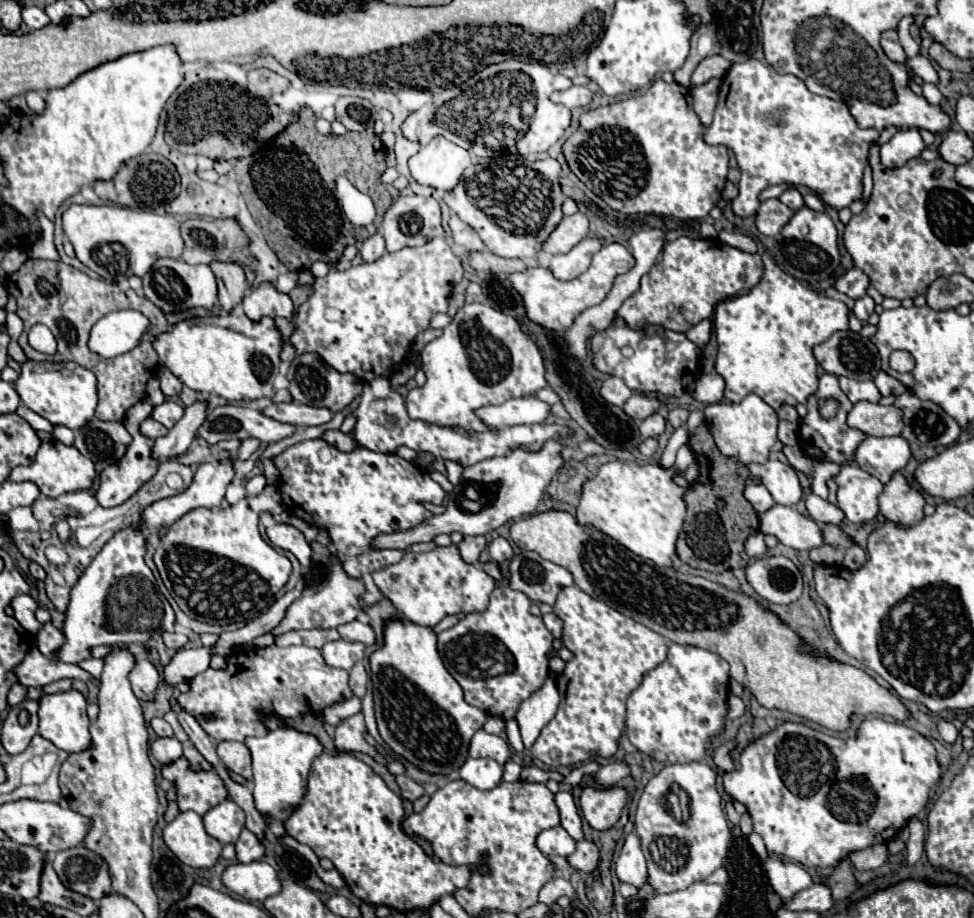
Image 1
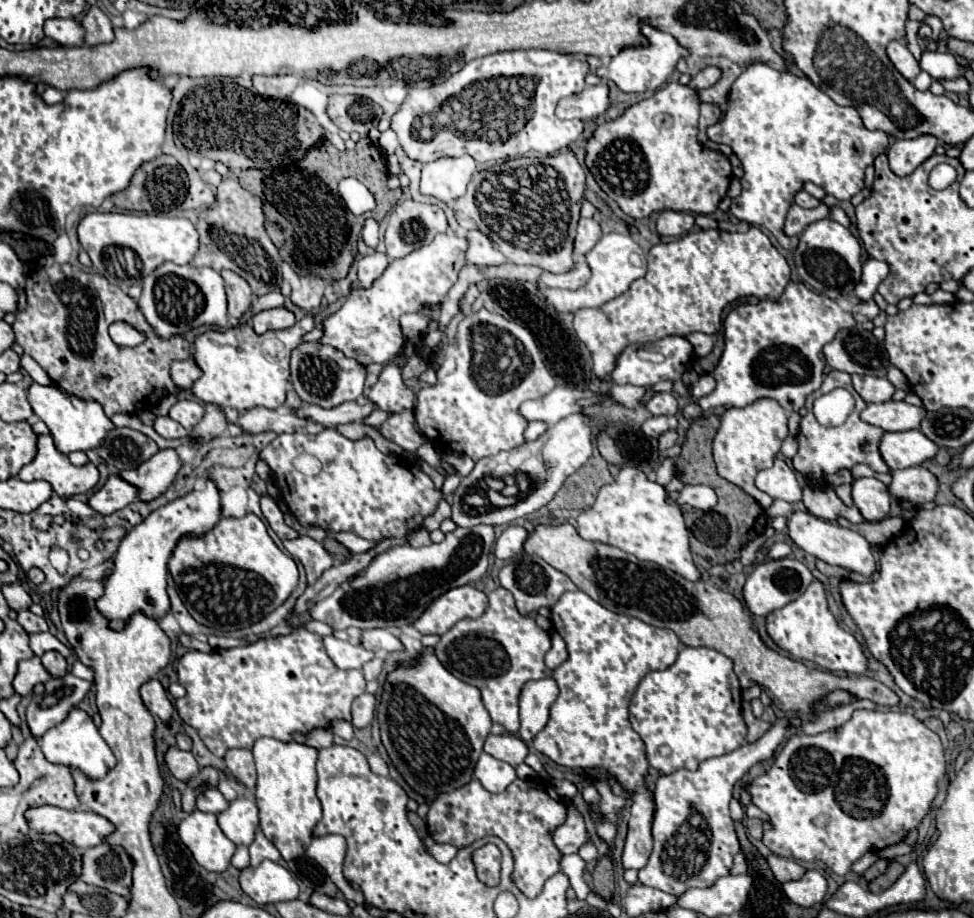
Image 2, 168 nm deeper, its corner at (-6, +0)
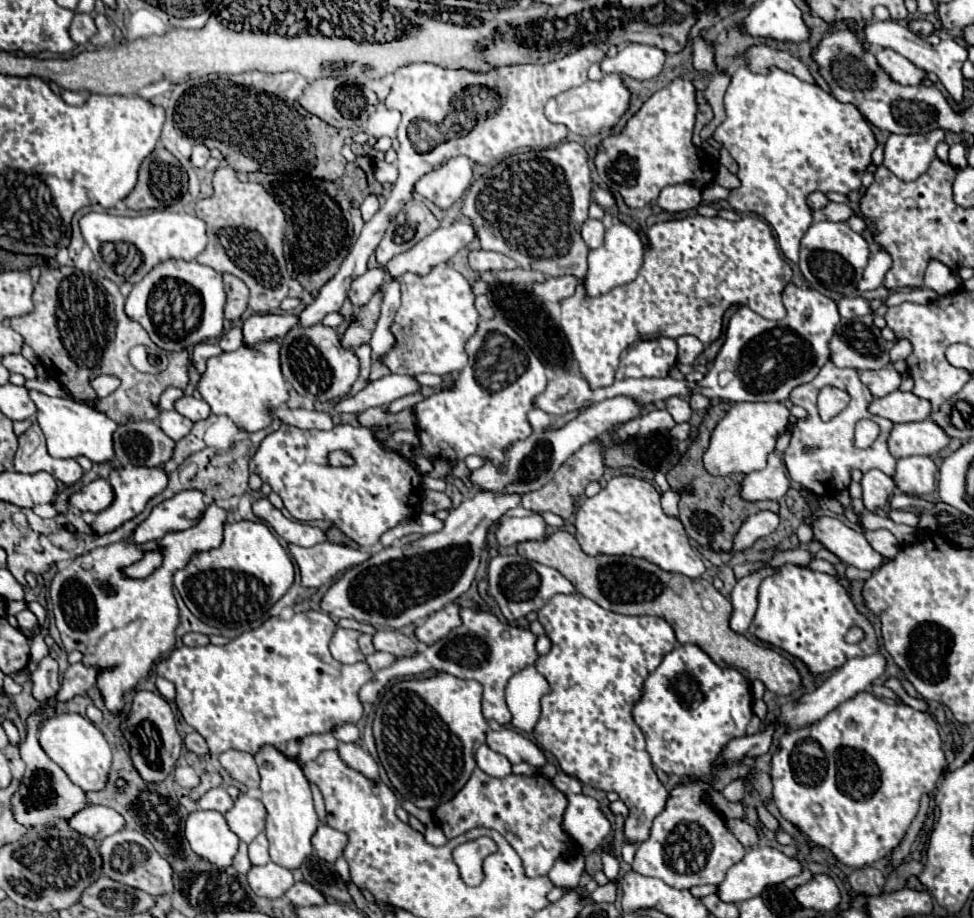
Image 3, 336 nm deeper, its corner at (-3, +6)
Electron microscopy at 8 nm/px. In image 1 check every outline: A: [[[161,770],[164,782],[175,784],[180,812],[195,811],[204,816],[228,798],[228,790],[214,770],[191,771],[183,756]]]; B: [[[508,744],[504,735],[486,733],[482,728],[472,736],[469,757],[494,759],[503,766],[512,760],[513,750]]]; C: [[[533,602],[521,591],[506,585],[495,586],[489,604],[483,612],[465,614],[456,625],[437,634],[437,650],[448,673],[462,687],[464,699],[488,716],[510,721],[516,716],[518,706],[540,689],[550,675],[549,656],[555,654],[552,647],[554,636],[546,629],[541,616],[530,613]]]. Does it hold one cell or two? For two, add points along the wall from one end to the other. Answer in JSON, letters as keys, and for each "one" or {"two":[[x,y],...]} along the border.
{"A":"one","B":"one","C":"one"}

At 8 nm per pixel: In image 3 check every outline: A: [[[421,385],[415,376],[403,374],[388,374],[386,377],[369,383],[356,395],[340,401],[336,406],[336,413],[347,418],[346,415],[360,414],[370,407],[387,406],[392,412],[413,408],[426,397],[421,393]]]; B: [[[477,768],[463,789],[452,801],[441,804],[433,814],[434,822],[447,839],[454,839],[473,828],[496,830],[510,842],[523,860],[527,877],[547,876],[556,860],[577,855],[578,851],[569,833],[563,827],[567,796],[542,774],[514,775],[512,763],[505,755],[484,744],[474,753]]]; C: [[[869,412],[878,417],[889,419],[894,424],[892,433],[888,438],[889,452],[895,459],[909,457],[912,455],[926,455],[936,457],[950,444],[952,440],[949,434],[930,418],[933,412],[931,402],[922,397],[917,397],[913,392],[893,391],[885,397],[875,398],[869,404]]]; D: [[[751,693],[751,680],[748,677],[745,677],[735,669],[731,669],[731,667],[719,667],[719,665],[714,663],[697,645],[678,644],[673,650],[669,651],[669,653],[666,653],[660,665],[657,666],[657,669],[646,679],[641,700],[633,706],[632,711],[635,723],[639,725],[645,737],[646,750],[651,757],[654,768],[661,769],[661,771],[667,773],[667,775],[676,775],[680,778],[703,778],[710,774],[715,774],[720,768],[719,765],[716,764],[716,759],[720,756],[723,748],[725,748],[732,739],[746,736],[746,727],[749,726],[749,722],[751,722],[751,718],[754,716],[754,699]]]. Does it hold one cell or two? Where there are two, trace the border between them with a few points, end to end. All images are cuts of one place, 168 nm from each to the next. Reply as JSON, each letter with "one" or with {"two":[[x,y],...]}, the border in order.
{"A":{"two":[[417,393],[400,396],[385,405]]},"B":{"two":[[478,765],[491,776],[502,777],[509,773],[511,774]]},"C":{"two":[[929,418],[911,421],[894,424]]},"D":"one"}

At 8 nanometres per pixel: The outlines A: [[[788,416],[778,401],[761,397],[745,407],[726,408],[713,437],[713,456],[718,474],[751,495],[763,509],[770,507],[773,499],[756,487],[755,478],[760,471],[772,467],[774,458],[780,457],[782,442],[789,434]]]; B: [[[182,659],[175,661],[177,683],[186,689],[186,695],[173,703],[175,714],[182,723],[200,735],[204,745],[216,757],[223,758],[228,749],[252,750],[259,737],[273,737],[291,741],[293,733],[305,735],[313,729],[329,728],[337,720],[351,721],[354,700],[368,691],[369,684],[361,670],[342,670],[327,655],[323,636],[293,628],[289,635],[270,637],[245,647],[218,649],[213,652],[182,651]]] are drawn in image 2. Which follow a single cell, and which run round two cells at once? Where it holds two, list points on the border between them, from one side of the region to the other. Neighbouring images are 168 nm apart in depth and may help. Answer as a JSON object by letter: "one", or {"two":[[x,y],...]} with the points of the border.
{"A":"one","B":"one"}

